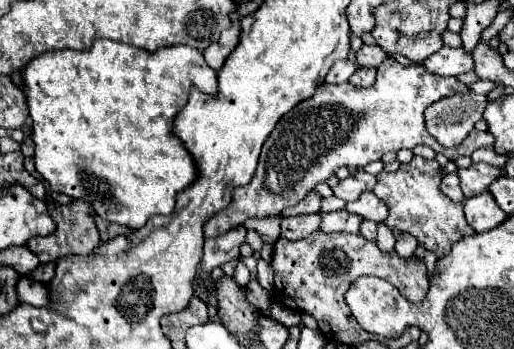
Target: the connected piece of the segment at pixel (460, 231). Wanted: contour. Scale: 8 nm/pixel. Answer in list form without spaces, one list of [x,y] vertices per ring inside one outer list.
[[[413,156],[413,160],[401,164],[397,172],[379,172],[377,184],[373,188],[373,194],[389,206],[389,218],[385,220],[385,224],[389,228],[399,228],[401,232],[413,234],[419,244],[423,244],[425,250],[435,252],[437,258],[445,256],[455,240],[475,234],[475,230],[465,220],[463,204],[447,200],[447,196],[443,196],[443,192],[439,190],[441,178],[441,166],[435,160]]]

